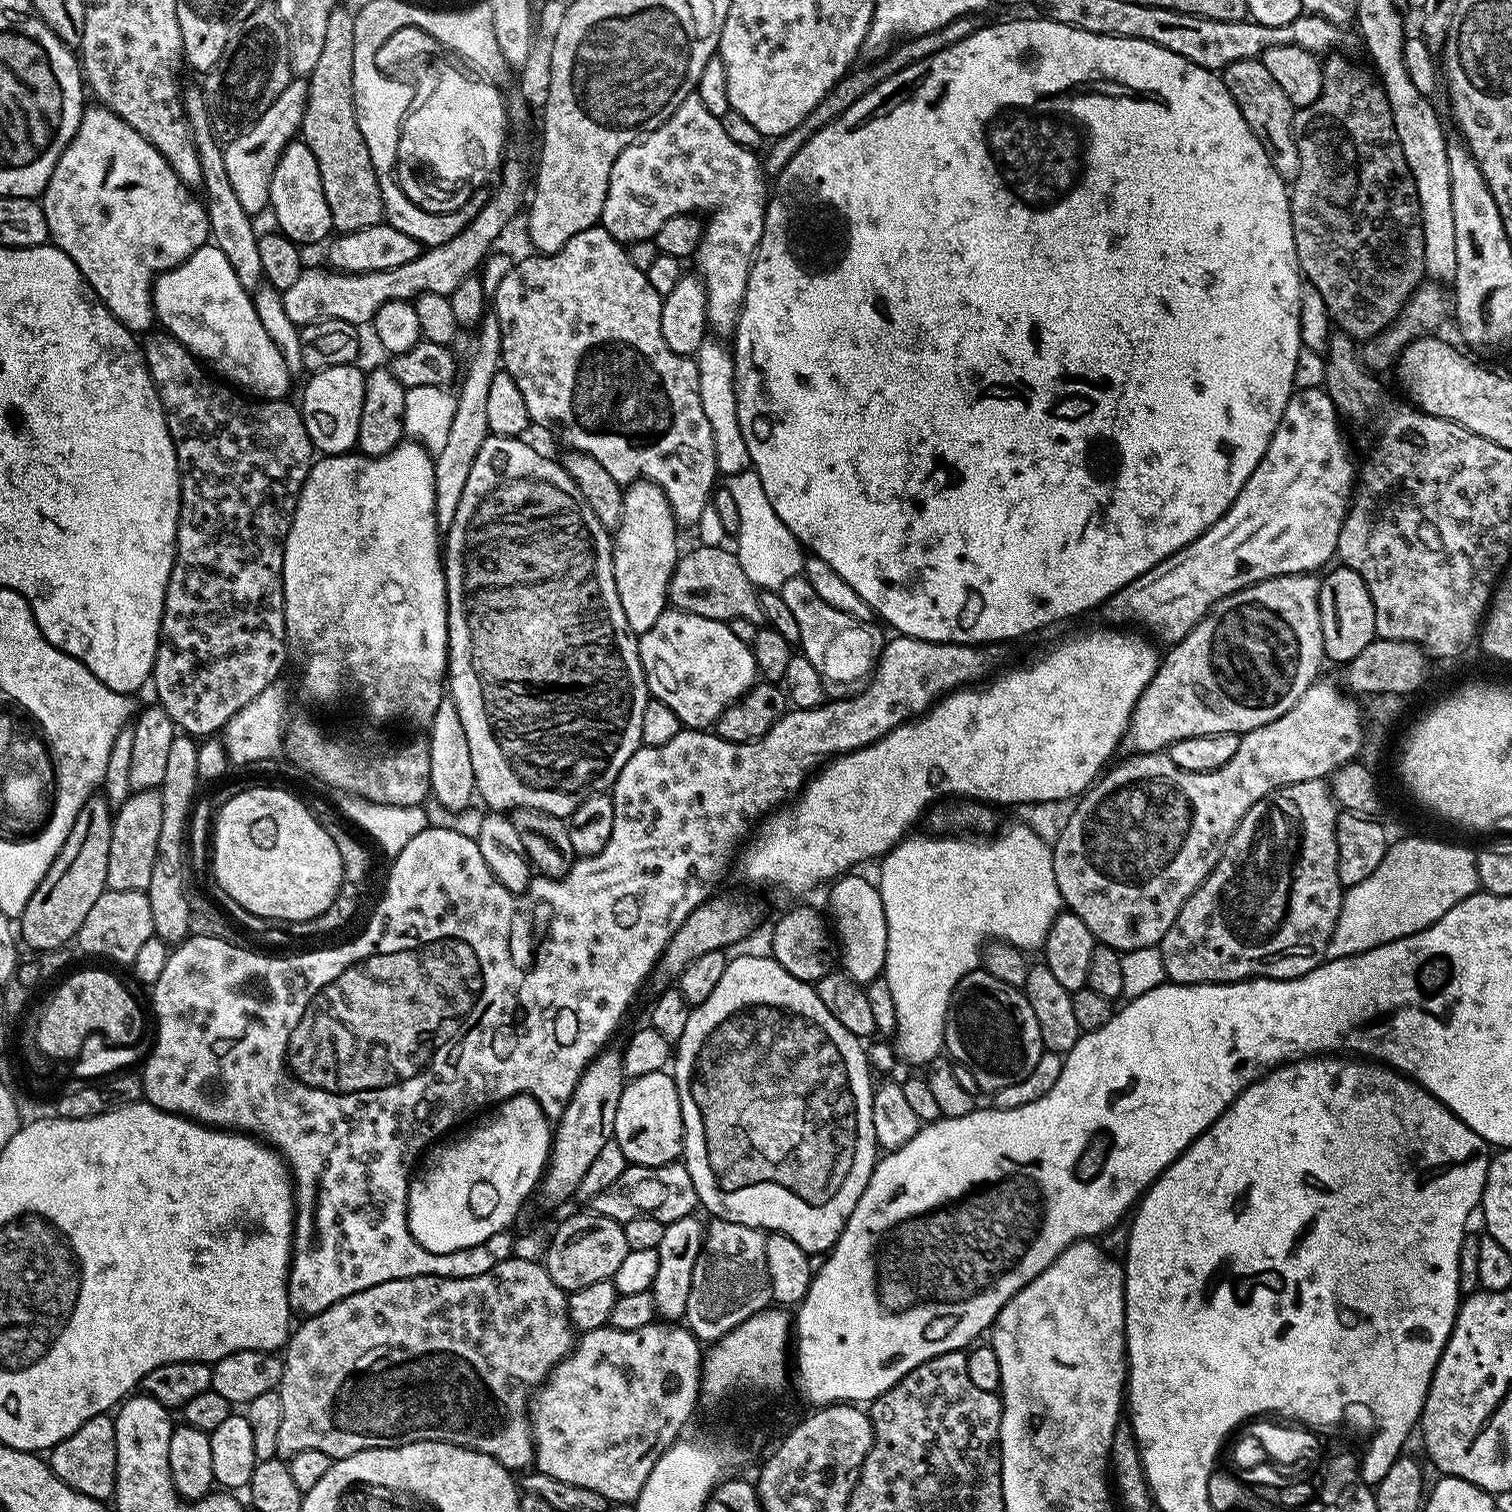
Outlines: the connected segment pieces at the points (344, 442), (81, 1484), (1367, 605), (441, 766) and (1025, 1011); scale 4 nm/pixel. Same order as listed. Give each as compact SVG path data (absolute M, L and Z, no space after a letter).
M356 364L330 366L321 372L311 373L304 388L304 397L298 400L300 417L304 419L306 434L317 453L326 456L343 456L356 448L358 422L362 418L365 369Z
M111 1415L90 1418L70 1438L58 1442L51 1449L50 1463L52 1472L66 1486L78 1490L95 1500L105 1502L113 1499L116 1491L116 1422Z
M1343 566L1336 569L1320 582L1320 621L1322 622L1322 642L1324 655L1329 661L1337 660L1340 666L1358 658L1370 641L1377 639L1376 619L1374 618L1374 602L1370 598L1370 590L1366 590L1366 582L1354 570Z
M445 698L438 702L438 710L434 710L434 718L427 725L426 731L430 754L430 792L435 803L454 813L473 807L474 797L477 795L474 762L470 762L466 730L462 726L462 718L458 718L458 706L453 700Z
M987 970L966 974L952 992L944 1023L944 1047L953 1061L969 1068L979 1091L988 1094L995 1094L1002 1090L1002 1086L1014 1086L1014 1082L1022 1082L1022 1078L1034 1070L1038 1058L1046 1051L1038 1030L1038 1018L1034 1018L1034 1010L1030 1010L1030 1002L1023 991L1006 986L1006 982L998 982L998 978L991 976Z

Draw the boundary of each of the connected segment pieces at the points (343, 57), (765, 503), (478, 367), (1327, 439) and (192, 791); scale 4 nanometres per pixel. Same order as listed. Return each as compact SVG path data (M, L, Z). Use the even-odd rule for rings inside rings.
M337 6L326 22L322 58L318 58L318 66L314 66L308 80L306 114L299 131L304 144L310 146L310 154L318 158L322 194L326 194L326 206L330 206L333 229L340 234L366 230L366 226L374 226L384 220L384 203L374 174L374 162L370 162L366 138L362 138L362 130L358 130L354 106L355 17L351 7Z
M754 470L734 473L727 477L726 487L730 490L734 502L738 502L740 531L735 537L737 540L734 551L740 560L742 570L746 570L746 578L750 578L750 582L758 590L779 590L783 584L790 582L790 578L803 573L806 559L805 549L800 541L794 538L794 534L790 534L788 527L782 522L782 518L778 518L778 514L774 514L774 506L770 506L770 498L766 498L766 490L762 490L762 478L758 478L758 474Z
M495 314L485 315L478 325L480 332L480 345L476 348L476 353L472 356L472 361L468 364L468 374L460 386L460 392L456 396L456 409L454 419L450 422L450 434L442 442L440 448L435 449L432 465L434 466L434 486L436 487L436 527L441 533L446 534L454 522L454 514L458 514L458 502L462 502L462 490L466 490L466 482L470 479L470 469L474 467L474 458L478 458L478 450L482 450L482 442L490 435L488 427L488 415L486 411L486 401L490 395L490 382L494 382L494 374L501 371L502 338L500 337L500 323Z
M1296 388L1292 393L1292 397L1286 402L1286 410L1282 410L1282 418L1278 422L1278 426L1272 435L1270 446L1266 450L1266 454L1262 454L1262 462L1258 462L1258 466L1254 470L1254 474L1250 474L1250 478L1246 482L1246 486L1242 486L1242 490L1238 494L1236 501L1226 510L1226 514L1218 522L1214 522L1214 526L1210 526L1204 531L1203 536L1199 536L1194 542L1190 542L1181 550L1176 552L1170 558L1166 558L1158 566L1150 569L1145 576L1140 576L1134 582L1130 582L1121 592L1116 592L1106 602L1108 608L1109 621L1120 622L1116 620L1129 620L1129 625L1139 626L1145 633L1151 634L1157 641L1158 639L1164 643L1164 646L1176 644L1182 638L1186 638L1186 634L1190 634L1190 630L1194 630L1194 626L1207 616L1209 608L1213 608L1219 600L1226 598L1230 594L1234 594L1243 588L1254 586L1263 580L1270 578L1278 578L1279 576L1289 576L1290 574L1309 574L1319 573L1320 567L1336 556L1336 547L1338 546L1338 534L1342 530L1342 522L1348 513L1348 506L1352 503L1352 494L1354 485L1358 479L1357 461L1352 461L1352 452L1348 449L1346 441L1340 437L1340 428L1336 425L1338 421L1338 413L1332 399L1328 396L1324 388Z
M178 734L170 742L166 761L166 775L162 777L159 794L162 798L162 830L158 834L158 854L154 858L154 871L150 874L148 897L150 914L154 914L154 935L175 946L187 940L190 918L194 911L188 905L188 892L184 889L184 839L188 836L188 819L192 816L192 803L196 800L196 787L202 784L198 774L200 744L187 734Z

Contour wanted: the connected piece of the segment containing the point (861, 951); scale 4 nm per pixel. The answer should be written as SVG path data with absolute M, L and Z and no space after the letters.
M847 873L829 885L828 920L838 948L841 969L853 981L866 986L882 973L886 954L886 916L879 887L858 873Z

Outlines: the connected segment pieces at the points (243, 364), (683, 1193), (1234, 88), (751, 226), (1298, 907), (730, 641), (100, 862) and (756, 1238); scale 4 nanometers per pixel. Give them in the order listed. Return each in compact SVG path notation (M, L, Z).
M212 242L199 248L177 268L161 272L152 285L152 309L156 311L156 319L163 331L182 342L182 346L186 346L197 360L223 377L229 385L262 400L283 400L292 388L294 374L286 366L286 358L282 358L278 346L274 346L266 326L258 322L252 299L242 282L238 282L238 274L234 274L234 266L230 266L226 254L222 254L222 250Z
M673 1162L662 1166L642 1166L629 1164L622 1178L609 1186L605 1192L594 1198L591 1207L599 1216L626 1221L635 1216L658 1218L658 1222L673 1224L678 1218L693 1215L700 1204L698 1190L694 1190L694 1181L686 1170L683 1162Z
M1260 58L1234 62L1230 67L1223 69L1222 79L1238 110L1242 110L1242 118L1246 118L1250 130L1254 130L1254 134L1262 142L1274 170L1278 170L1278 174L1286 182L1296 180L1300 163L1298 146L1292 133L1294 109L1286 90L1282 90L1278 82L1274 82L1270 70L1266 70L1264 61Z
M690 95L686 98L686 102L682 102L682 106L678 106L678 110L674 110L674 114L662 126L658 126L647 136L639 139L636 143L626 146L626 150L622 150L622 154L618 154L618 158L614 162L614 170L610 170L610 186L606 190L606 202L602 206L602 214L600 215L600 224L609 232L615 240L619 240L621 244L627 246L636 244L639 240L651 240L660 227L667 222L668 219L674 218L680 213L703 214L711 208L716 208L716 213L706 220L706 231L700 240L700 245L694 253L694 261L696 260L695 271L698 273L703 286L704 297L706 298L706 318L708 326L713 337L732 338L736 334L736 324L740 320L740 311L744 308L744 299L746 298L746 282L748 275L752 269L752 257L756 254L756 246L762 238L762 230L764 229L764 209L770 199L770 184L766 181L766 173L762 167L762 160L759 155L751 148L743 148L738 146L738 142L734 142L726 135L726 130L722 130L722 122L720 116L710 114L710 110L706 110L706 106L702 106L702 98L698 95Z
M1307 780L1291 784L1285 788L1271 792L1266 798L1262 798L1242 818L1238 830L1226 842L1226 850L1222 850L1222 858L1210 870L1210 874L1190 894L1190 898L1182 906L1178 918L1174 918L1174 926L1164 935L1158 947L1162 956L1162 964L1165 967L1166 977L1173 984L1234 984L1238 980L1289 980L1305 976L1310 970L1314 970L1319 964L1323 964L1328 956L1328 943L1334 934L1334 926L1338 922L1340 904L1344 901L1345 889L1338 878L1338 838L1336 837L1336 818L1338 805L1332 797L1332 789L1324 780Z
M669 607L658 618L658 622L650 626L650 630L639 633L638 647L651 699L666 702L666 706L678 714L681 725L688 730L711 729L729 704L737 703L758 680L756 659L751 647L742 642L742 638L737 638L734 630L730 630L722 620L702 618L698 614L680 612L677 608Z
M93 794L78 818L74 818L74 826L70 826L70 834L66 834L66 842L62 842L50 870L46 870L42 882L30 894L30 902L26 902L18 917L18 936L23 943L25 940L36 948L37 953L55 952L63 949L67 940L75 941L82 922L86 922L86 914L90 914L94 902L106 891L113 815L114 810L103 795Z
M715 1218L707 1221L704 1245L698 1254L698 1262L694 1262L694 1274L690 1278L690 1298L686 1298L686 1314L684 1315L687 1327L697 1340L701 1342L715 1342L721 1340L730 1330L734 1330L734 1326L746 1322L746 1318L750 1318L754 1314L763 1312L765 1308L773 1303L772 1291L770 1290L770 1274L766 1270L766 1246L764 1245L764 1238L765 1233L759 1228L742 1226L738 1222L726 1222L725 1220L717 1220Z

